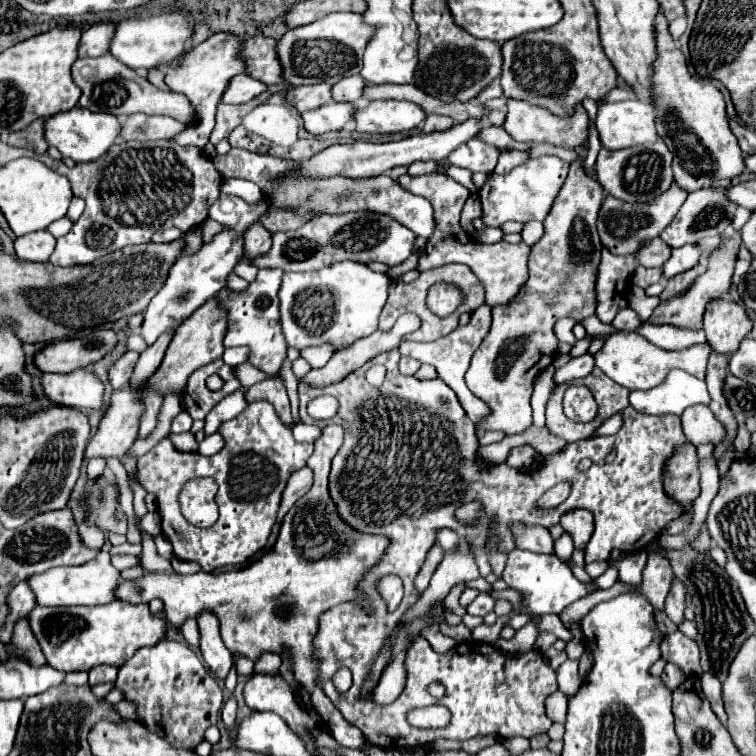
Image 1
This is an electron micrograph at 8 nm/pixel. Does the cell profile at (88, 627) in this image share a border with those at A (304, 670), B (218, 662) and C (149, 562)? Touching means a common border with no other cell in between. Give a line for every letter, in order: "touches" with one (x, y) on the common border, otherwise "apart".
A: touches (131, 602)
B: apart
C: apart

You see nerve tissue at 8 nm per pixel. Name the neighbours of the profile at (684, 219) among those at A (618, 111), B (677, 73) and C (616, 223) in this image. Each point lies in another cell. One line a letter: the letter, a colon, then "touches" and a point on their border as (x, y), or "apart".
A: apart
B: touches (701, 187)
C: touches (675, 215)

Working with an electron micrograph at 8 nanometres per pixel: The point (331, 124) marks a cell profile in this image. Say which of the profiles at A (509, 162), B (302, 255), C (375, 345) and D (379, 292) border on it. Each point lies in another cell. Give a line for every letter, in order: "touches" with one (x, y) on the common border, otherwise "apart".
A: apart
B: apart
C: apart
D: apart

